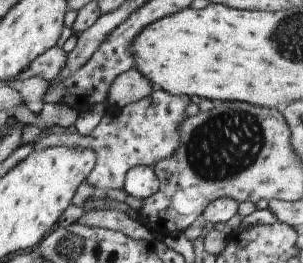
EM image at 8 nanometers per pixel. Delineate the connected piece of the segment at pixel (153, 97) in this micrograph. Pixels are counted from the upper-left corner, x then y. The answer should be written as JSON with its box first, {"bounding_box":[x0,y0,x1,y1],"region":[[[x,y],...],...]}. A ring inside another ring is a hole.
{"bounding_box":[34,87,190,194],"region":[[[156,87],[147,96],[122,109],[111,106],[89,135],[69,131],[48,134],[38,137],[34,150],[61,145],[92,148],[96,152],[97,162],[86,179],[88,183],[97,189],[98,194],[103,194],[107,189],[123,189],[125,175],[130,168],[140,165],[152,168],[157,161],[177,152],[179,125],[187,118],[185,109],[189,103],[190,97],[187,95],[173,96]]]}

